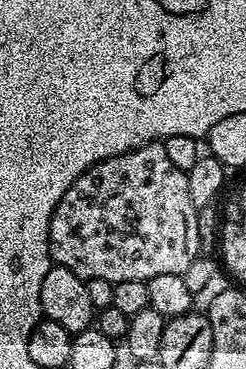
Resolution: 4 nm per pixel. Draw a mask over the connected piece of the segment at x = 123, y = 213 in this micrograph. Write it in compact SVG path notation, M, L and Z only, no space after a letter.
M162 143L145 145L124 155L97 161L74 180L68 191L64 191L52 215L51 262L68 267L68 271L86 281L147 282L156 275L182 275L200 256L198 248L202 245L202 233L198 230L200 211L192 205L186 174L168 159Z

